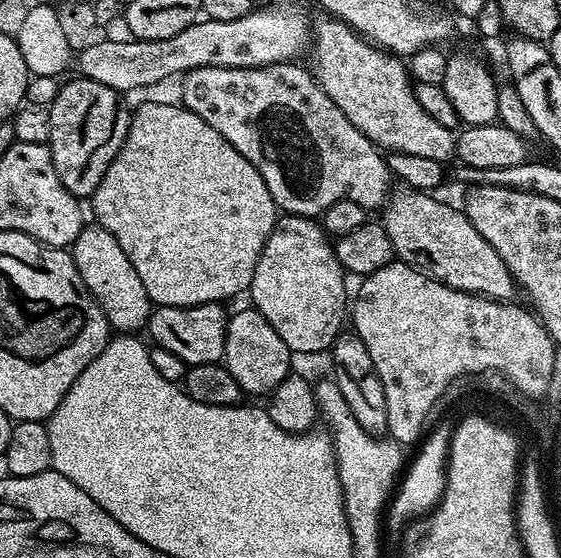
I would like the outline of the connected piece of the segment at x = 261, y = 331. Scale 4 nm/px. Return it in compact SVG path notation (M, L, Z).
M254 308L246 309L228 317L223 362L244 395L267 396L277 388L277 384L281 384L281 380L285 380L287 375L292 373L293 355L285 340L281 340L281 336L273 332L273 324L269 324L265 316L261 316Z

